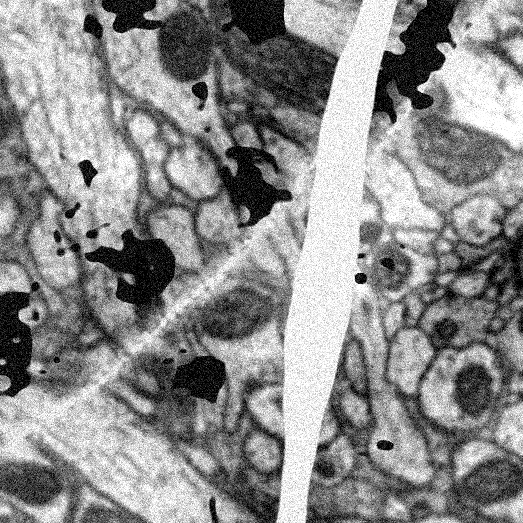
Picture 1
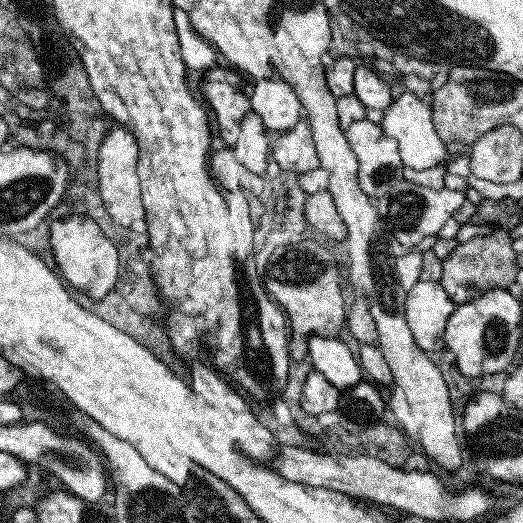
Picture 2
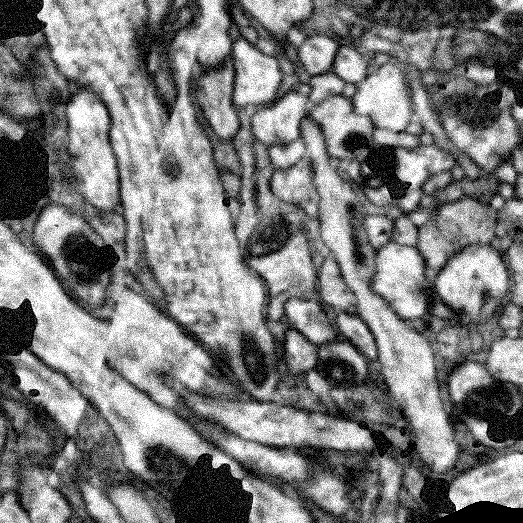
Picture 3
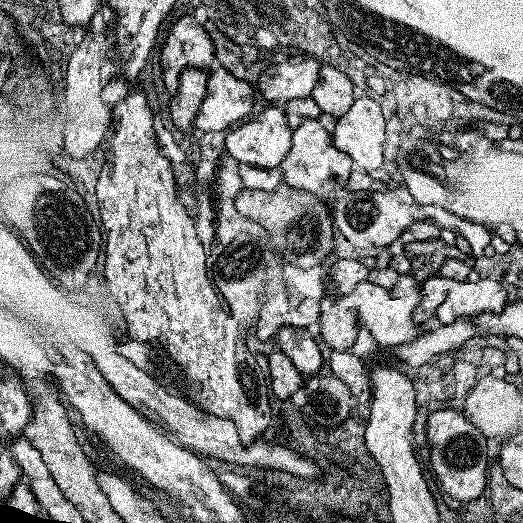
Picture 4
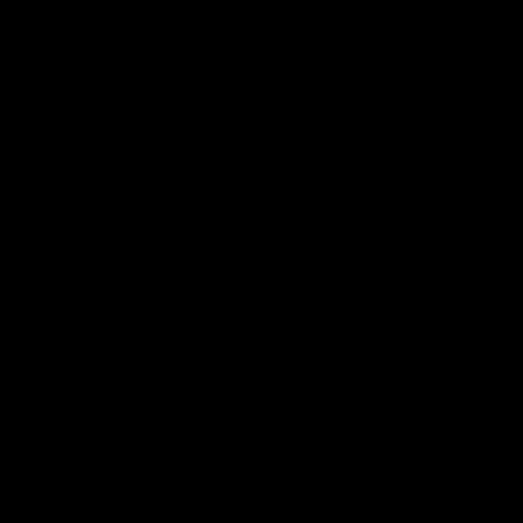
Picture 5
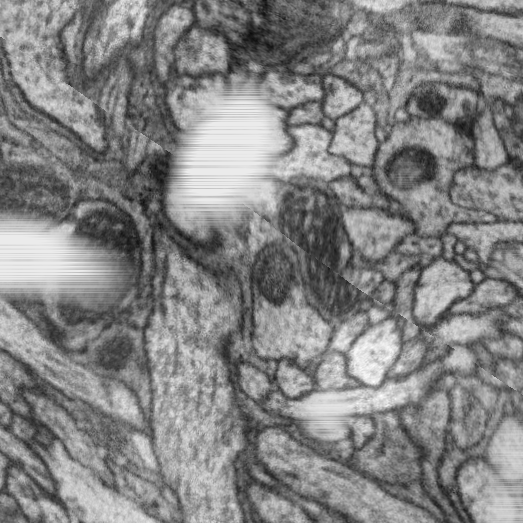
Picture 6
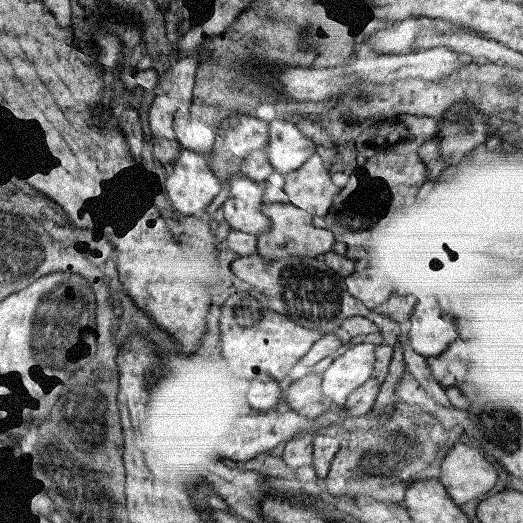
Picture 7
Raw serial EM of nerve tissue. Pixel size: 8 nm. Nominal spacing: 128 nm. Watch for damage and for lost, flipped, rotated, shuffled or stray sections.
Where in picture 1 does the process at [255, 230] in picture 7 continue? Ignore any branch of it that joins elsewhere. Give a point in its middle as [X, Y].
[219, 221]

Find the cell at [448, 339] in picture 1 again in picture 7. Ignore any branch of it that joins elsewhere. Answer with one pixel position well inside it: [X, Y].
[362, 400]

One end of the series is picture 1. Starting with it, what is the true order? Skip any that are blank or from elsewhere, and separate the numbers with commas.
1, 2, 3, 4, 6, 7

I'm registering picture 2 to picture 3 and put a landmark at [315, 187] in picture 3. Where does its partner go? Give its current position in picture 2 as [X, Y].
[340, 225]

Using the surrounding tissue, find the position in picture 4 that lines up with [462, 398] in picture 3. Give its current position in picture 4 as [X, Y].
[438, 441]

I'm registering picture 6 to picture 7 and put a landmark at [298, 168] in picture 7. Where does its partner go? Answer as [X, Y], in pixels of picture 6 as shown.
[338, 115]

